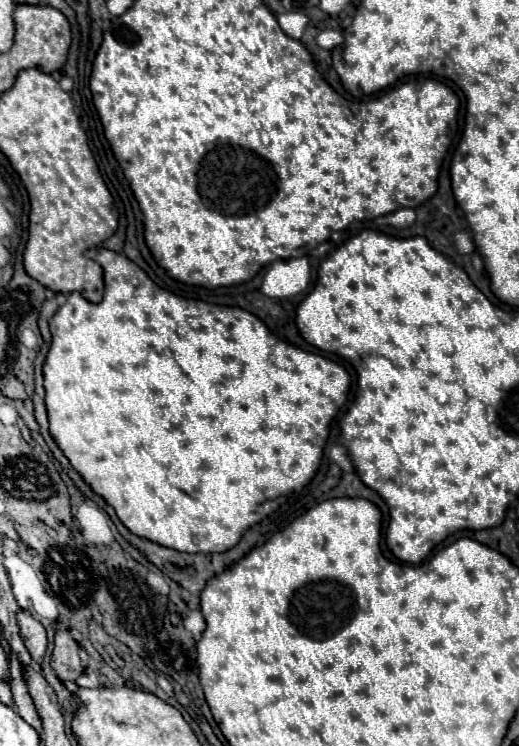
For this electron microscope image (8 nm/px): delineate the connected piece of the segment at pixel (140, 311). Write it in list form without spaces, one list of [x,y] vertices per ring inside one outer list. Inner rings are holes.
[[[95,247],[87,255],[105,271],[105,297],[101,303],[89,303],[81,293],[69,293],[67,303],[49,321],[53,343],[43,365],[43,377],[51,435],[71,465],[93,487],[93,491],[115,509],[117,517],[131,533],[185,553],[227,551],[239,543],[251,525],[259,523],[277,507],[279,497],[301,491],[315,477],[329,437],[331,419],[347,401],[351,377],[343,365],[277,339],[259,317],[241,307],[225,307],[199,299],[177,297],[155,285],[151,277],[123,253]]]

